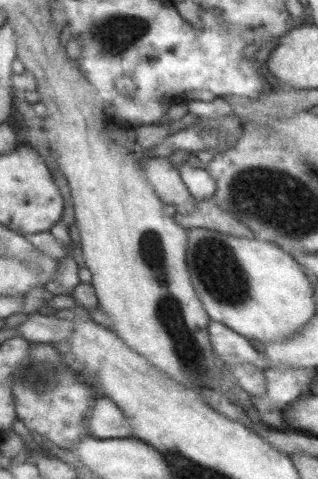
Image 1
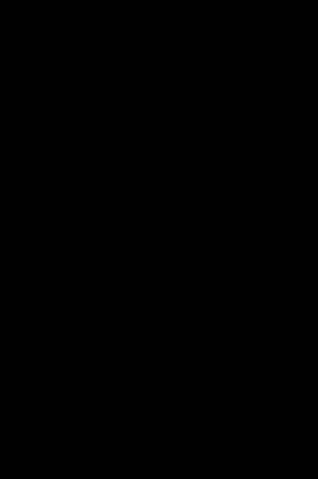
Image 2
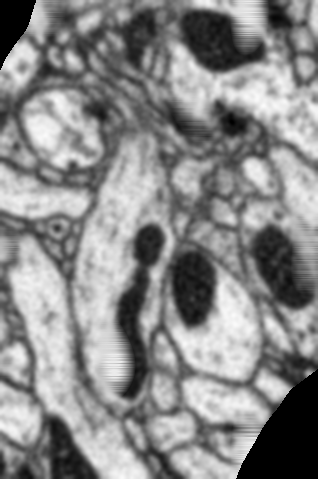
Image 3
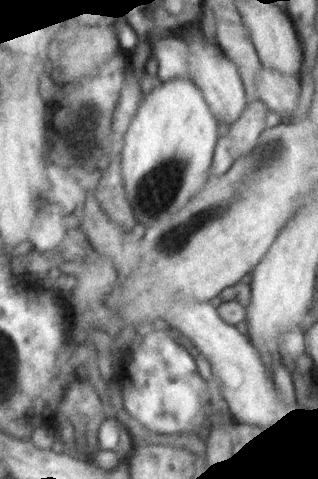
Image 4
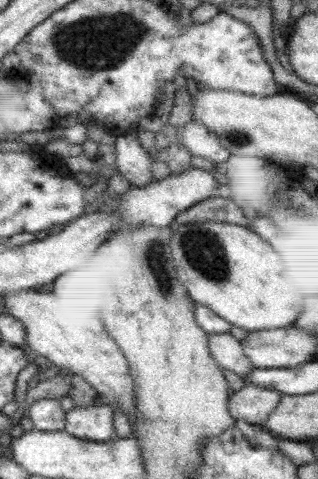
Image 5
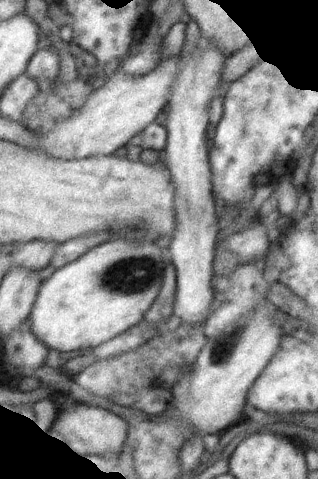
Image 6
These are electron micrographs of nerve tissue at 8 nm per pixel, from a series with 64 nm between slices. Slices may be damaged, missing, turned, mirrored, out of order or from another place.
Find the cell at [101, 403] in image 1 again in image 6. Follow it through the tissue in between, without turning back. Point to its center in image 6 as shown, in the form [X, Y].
[15, 96]

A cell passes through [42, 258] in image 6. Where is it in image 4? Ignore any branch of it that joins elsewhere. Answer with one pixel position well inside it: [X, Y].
[244, 132]

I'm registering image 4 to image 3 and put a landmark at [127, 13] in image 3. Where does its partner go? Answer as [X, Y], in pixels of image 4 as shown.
[38, 434]

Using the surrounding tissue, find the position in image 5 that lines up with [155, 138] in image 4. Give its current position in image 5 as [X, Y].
[256, 270]

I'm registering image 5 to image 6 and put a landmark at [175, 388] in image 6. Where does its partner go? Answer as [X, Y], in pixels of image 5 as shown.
[289, 165]

